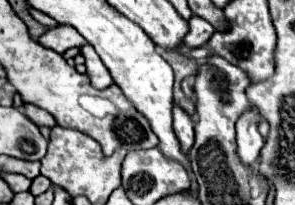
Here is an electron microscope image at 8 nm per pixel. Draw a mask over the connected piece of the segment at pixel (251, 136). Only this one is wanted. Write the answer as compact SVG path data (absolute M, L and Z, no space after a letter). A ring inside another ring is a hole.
M256 110L246 112L246 116L242 116L236 124L236 132L238 132L238 156L242 160L244 166L252 166L258 158L258 152L264 146L264 138L258 132L258 122L260 114Z

